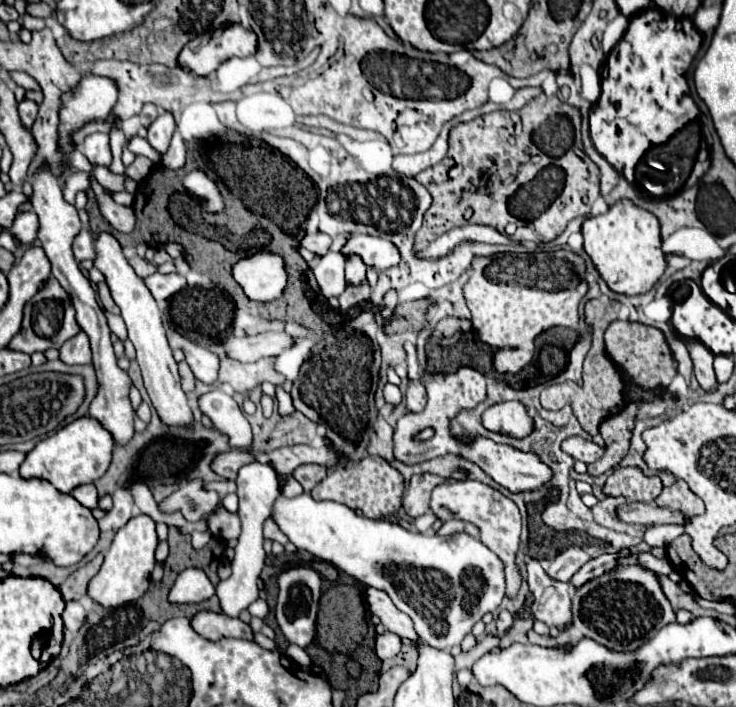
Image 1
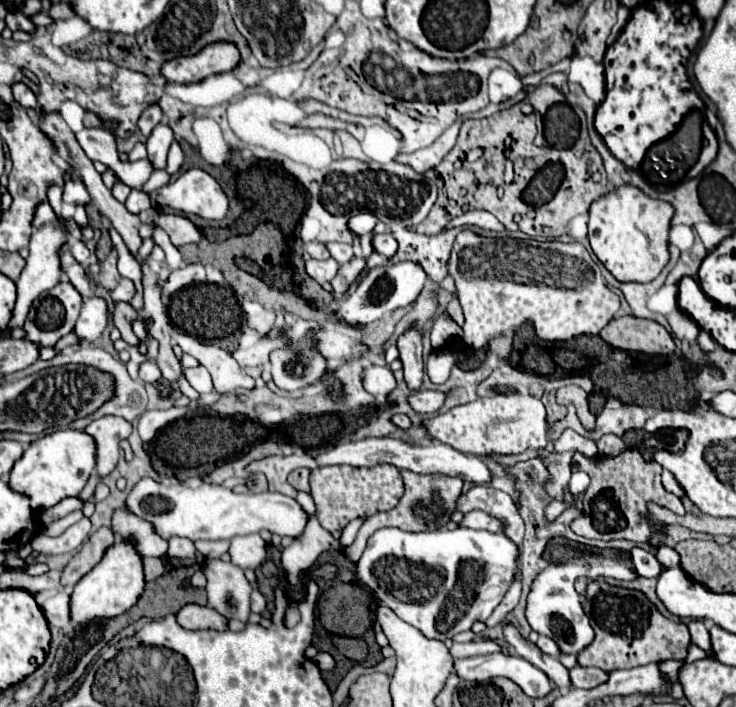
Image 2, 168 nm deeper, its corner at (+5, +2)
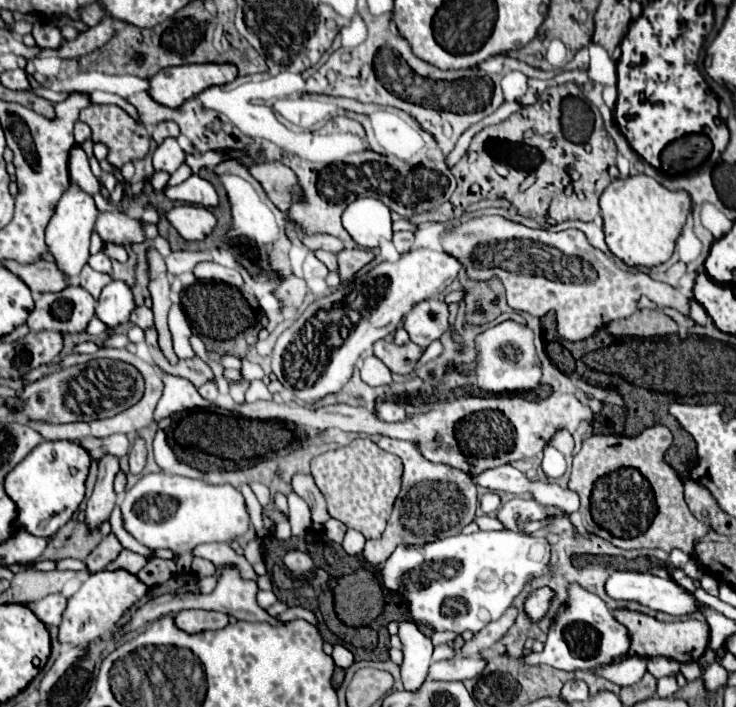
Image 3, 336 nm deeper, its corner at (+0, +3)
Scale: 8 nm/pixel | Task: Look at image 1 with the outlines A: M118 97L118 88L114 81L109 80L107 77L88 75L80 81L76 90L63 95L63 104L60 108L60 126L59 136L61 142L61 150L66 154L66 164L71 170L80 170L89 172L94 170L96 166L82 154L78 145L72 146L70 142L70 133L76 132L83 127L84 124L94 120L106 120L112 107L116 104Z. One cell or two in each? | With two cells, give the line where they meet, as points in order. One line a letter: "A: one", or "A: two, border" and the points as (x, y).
A: one

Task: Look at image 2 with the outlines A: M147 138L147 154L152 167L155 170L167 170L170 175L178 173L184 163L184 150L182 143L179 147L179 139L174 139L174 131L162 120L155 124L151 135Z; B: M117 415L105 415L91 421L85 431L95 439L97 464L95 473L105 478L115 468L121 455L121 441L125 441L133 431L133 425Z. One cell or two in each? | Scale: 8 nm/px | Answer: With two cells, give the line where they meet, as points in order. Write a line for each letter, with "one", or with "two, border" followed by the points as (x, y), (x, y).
A: two, border (174, 139), (170, 143), (166, 154), (165, 169)
B: one

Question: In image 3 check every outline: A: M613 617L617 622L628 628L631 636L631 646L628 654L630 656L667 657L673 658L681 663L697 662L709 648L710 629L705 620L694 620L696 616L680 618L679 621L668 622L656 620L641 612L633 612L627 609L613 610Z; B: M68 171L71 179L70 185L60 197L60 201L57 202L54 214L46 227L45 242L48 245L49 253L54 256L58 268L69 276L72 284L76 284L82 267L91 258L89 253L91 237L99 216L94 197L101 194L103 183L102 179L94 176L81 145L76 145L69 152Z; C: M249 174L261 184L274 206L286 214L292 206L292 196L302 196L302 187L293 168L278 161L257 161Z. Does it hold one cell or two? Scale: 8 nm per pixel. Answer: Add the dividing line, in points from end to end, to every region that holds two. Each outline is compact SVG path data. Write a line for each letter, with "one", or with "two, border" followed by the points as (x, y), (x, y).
A: one
B: two, border (71, 181), (81, 189), (94, 195)
C: one

